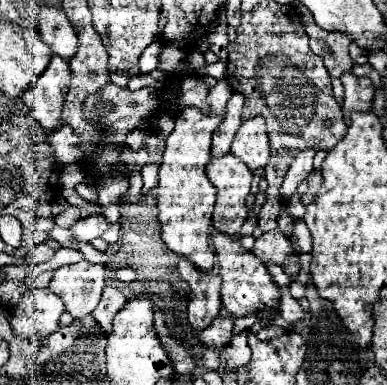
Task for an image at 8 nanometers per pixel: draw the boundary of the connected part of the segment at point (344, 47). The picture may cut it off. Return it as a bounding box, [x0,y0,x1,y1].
[302,16,354,76]

